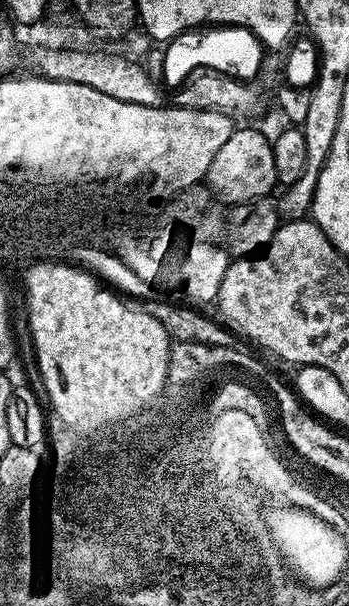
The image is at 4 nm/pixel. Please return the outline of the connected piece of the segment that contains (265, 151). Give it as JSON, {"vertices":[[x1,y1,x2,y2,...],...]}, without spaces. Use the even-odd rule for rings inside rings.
{"vertices":[[255,125,236,126,229,141,221,145,217,157,213,157,213,165,209,165,207,170,206,182,210,190,227,205,259,199,263,195,272,194,276,190,274,187,277,187,271,139,251,126]]}

